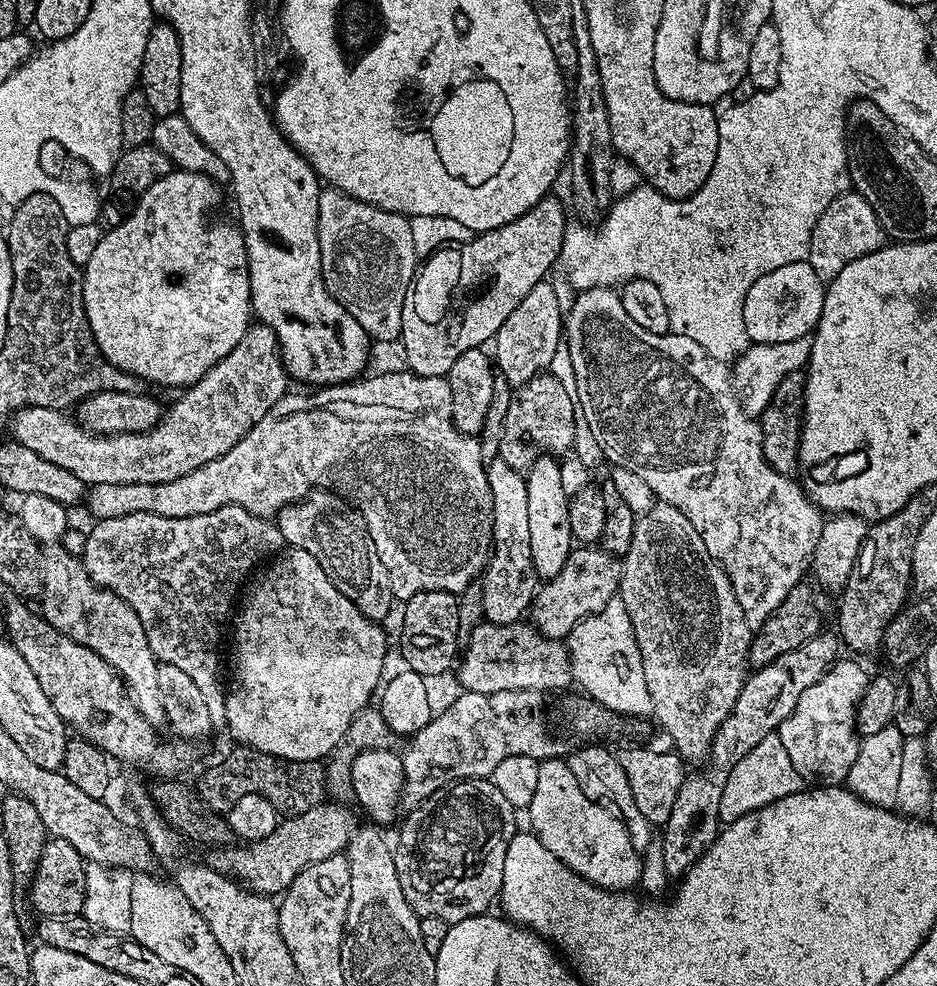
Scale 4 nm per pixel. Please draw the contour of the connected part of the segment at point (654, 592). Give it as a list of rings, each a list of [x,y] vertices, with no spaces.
[[[657,502],[649,512],[639,513],[634,526],[634,539],[630,542],[630,550],[626,550],[622,563],[624,570],[618,599],[626,606],[626,614],[630,614],[630,626],[634,626],[634,638],[638,642],[638,650],[642,654],[642,674],[646,674],[646,690],[650,690],[651,715],[656,716],[657,722],[664,727],[665,734],[672,739],[671,747],[680,753],[681,760],[685,762],[703,761],[712,751],[712,739],[722,726],[722,722],[726,722],[730,710],[734,710],[734,702],[738,698],[738,694],[742,694],[744,681],[750,672],[748,651],[752,648],[753,629],[748,627],[746,618],[742,614],[742,606],[738,606],[738,598],[734,598],[734,590],[730,586],[728,575],[724,573],[723,566],[712,557],[710,550],[706,550],[706,542],[702,542],[702,534],[698,534],[698,530],[694,530],[690,518],[686,518],[686,514],[682,514],[682,510]]]

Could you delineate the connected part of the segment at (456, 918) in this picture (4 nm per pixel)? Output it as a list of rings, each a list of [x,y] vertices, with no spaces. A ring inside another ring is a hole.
[[[473,778],[470,780],[458,780],[455,784],[447,784],[445,788],[440,788],[434,794],[430,794],[430,798],[426,798],[421,804],[415,805],[409,812],[412,813],[405,818],[404,825],[400,828],[400,837],[397,838],[396,844],[394,840],[396,873],[398,874],[398,882],[402,882],[402,894],[406,894],[406,902],[410,902],[410,906],[416,911],[417,916],[442,918],[450,926],[463,925],[464,920],[471,916],[485,915],[491,909],[488,907],[491,904],[495,905],[497,903],[500,894],[502,866],[506,866],[506,850],[518,833],[518,826],[516,826],[517,809],[512,808],[510,802],[506,802],[506,797],[499,792],[498,786],[492,784],[491,779]]]

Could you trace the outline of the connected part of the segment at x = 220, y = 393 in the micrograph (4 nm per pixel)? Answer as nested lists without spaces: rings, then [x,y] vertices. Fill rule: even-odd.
[[[256,322],[249,327],[248,332],[242,338],[242,342],[238,346],[234,346],[234,350],[230,350],[230,354],[226,354],[226,358],[222,358],[222,362],[218,362],[212,369],[201,378],[199,382],[191,385],[183,393],[184,396],[172,409],[165,411],[160,417],[160,423],[155,424],[150,430],[145,432],[127,432],[126,434],[118,434],[117,436],[98,436],[94,432],[88,432],[85,428],[80,427],[75,419],[66,415],[58,408],[21,408],[19,412],[11,417],[12,436],[11,439],[15,443],[26,446],[30,450],[34,450],[34,454],[39,454],[42,458],[46,458],[46,462],[54,462],[54,466],[62,466],[62,470],[70,470],[70,474],[74,474],[74,478],[78,478],[86,486],[97,484],[132,484],[132,483],[162,483],[174,482],[174,478],[182,478],[182,474],[190,474],[190,470],[198,470],[198,466],[206,466],[206,462],[214,462],[214,458],[222,458],[222,454],[226,454],[226,450],[233,448],[244,435],[251,430],[258,422],[262,422],[262,418],[266,413],[274,407],[277,402],[285,396],[289,391],[290,377],[284,370],[284,363],[280,357],[280,343],[274,334],[274,330],[270,326]]]

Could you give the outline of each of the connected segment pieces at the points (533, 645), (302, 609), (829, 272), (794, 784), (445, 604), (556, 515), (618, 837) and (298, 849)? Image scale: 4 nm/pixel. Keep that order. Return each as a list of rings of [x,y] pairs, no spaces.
[[[528,622],[477,625],[463,645],[455,672],[463,691],[478,694],[494,694],[498,690],[534,690],[548,694],[551,688],[564,688],[573,683],[567,643],[551,640]]]
[[[289,547],[287,550],[281,551],[272,563],[261,567],[251,577],[250,583],[243,589],[242,599],[234,612],[236,633],[232,636],[232,652],[236,655],[236,673],[232,676],[232,689],[229,687],[224,697],[226,732],[236,739],[237,745],[257,748],[266,754],[274,754],[278,758],[323,761],[325,757],[335,753],[336,749],[340,747],[353,718],[373,703],[374,697],[381,687],[382,677],[385,675],[384,655],[388,652],[388,644],[384,641],[383,630],[380,629],[383,627],[379,623],[365,618],[358,610],[358,606],[354,606],[354,602],[350,602],[350,598],[346,598],[346,594],[342,594],[336,589],[334,582],[330,582],[330,578],[326,578],[326,570],[322,570],[322,566],[318,566],[318,558],[306,554],[306,550]]]
[[[845,190],[826,206],[822,218],[818,218],[818,226],[814,226],[814,234],[810,234],[810,250],[807,262],[814,266],[814,274],[822,281],[833,280],[842,274],[842,270],[854,258],[862,258],[866,254],[874,254],[874,250],[883,248],[886,243],[884,227],[878,222],[878,214],[874,214],[874,206],[866,198],[862,198],[854,190]]]
[[[779,734],[762,738],[746,758],[742,758],[728,772],[724,779],[722,798],[718,802],[718,814],[725,825],[733,824],[748,812],[757,812],[759,808],[770,806],[787,796],[794,795],[805,787],[803,776],[794,770],[794,762],[790,762],[790,754],[786,754],[786,746],[782,746]]]
[[[442,590],[419,592],[411,596],[403,608],[404,621],[400,624],[400,652],[408,663],[405,664],[407,671],[417,672],[425,678],[433,678],[432,676],[442,675],[448,667],[451,669],[457,663],[458,649],[462,644],[457,593]]]
[[[545,454],[536,459],[526,472],[526,502],[528,521],[530,522],[530,552],[534,558],[536,575],[541,581],[552,580],[562,566],[566,566],[566,558],[572,552],[574,541],[570,530],[570,510],[568,501],[570,494],[562,490],[561,461],[555,455]]]
[[[563,759],[542,760],[538,766],[538,787],[534,802],[526,810],[532,819],[531,831],[573,874],[609,890],[632,890],[641,883],[641,853],[630,842],[628,827],[612,811],[595,804],[578,786]]]
[[[325,802],[306,810],[306,814],[298,814],[281,819],[277,823],[274,834],[266,834],[266,838],[251,841],[250,846],[229,846],[217,851],[214,858],[211,857],[210,863],[213,868],[224,873],[225,876],[249,887],[253,892],[260,893],[261,896],[269,898],[279,897],[314,862],[322,862],[331,856],[339,856],[347,849],[351,840],[357,835],[356,816],[348,808],[343,808],[343,803]]]

